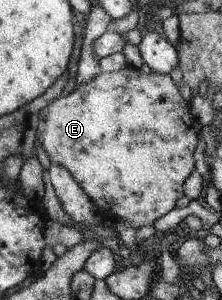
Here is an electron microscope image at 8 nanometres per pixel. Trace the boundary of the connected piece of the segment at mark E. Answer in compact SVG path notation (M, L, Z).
M125 66L123 69L112 72L101 72L91 82L84 87L77 87L65 97L59 97L49 102L43 109L40 109L38 124L36 125L35 144L39 144L47 153L51 162L65 166L67 171L77 180L77 183L83 188L83 191L89 196L89 199L95 204L96 212L105 223L111 219L123 219L130 223L135 229L142 225L153 225L156 219L165 215L174 208L177 198L184 195L182 185L189 177L190 172L194 170L195 159L194 151L198 142L198 134L202 126L194 119L189 111L189 102L184 100L176 83L169 74L158 74L155 72L141 73L139 68Z

